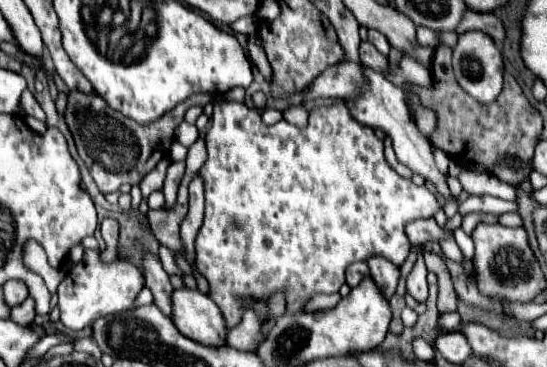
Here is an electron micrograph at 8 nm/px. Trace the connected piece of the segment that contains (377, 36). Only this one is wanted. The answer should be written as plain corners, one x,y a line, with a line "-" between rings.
369,29
369,41
377,47
379,53
383,53
383,55
389,53
389,41
383,37
383,33
379,33
375,29

